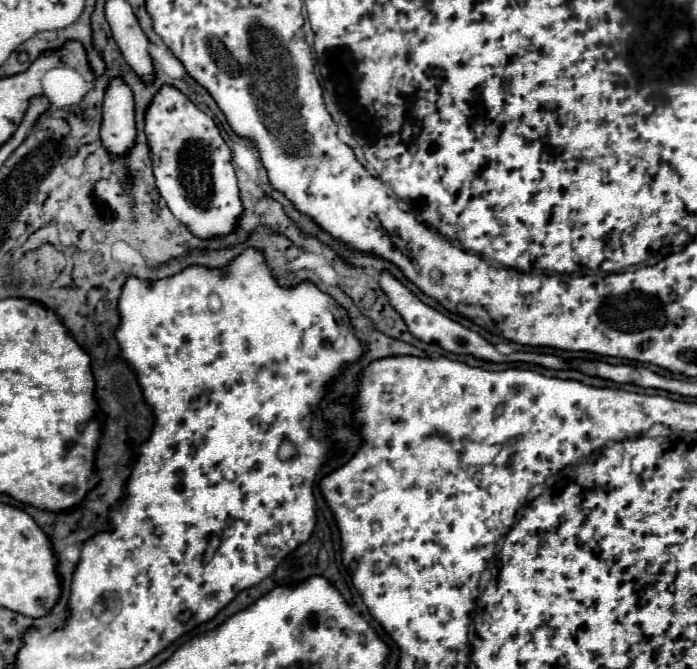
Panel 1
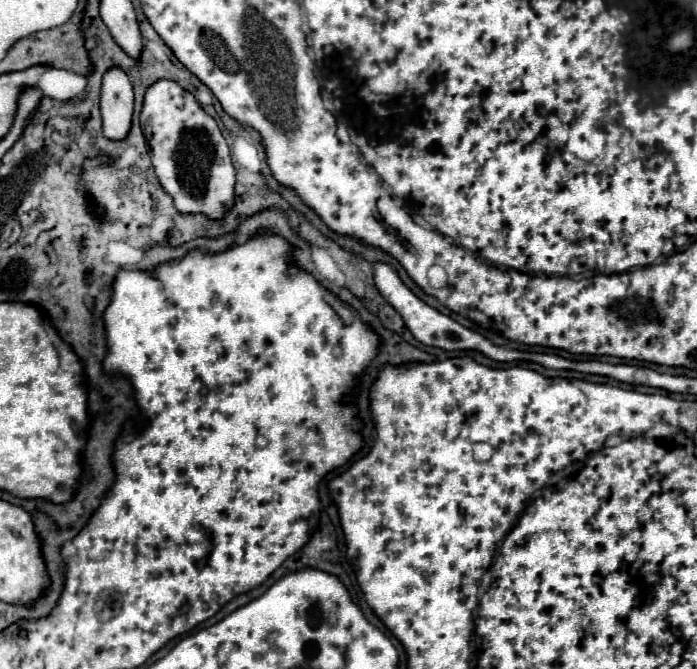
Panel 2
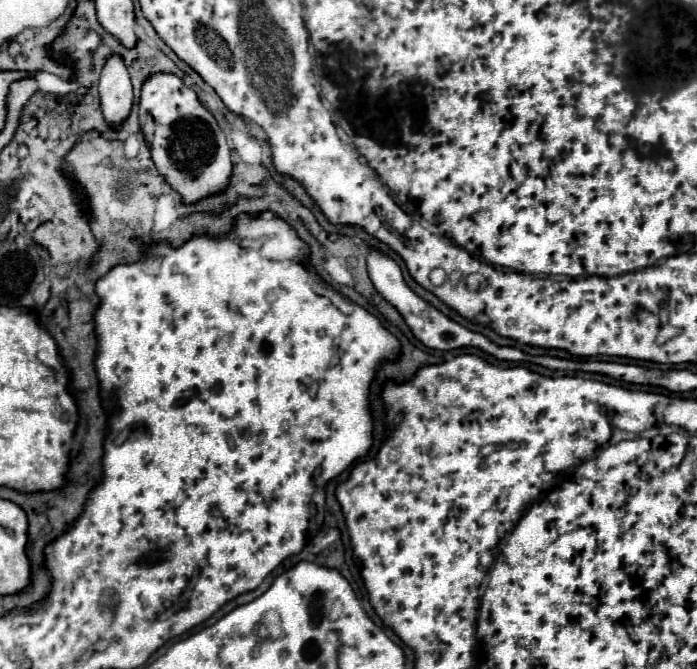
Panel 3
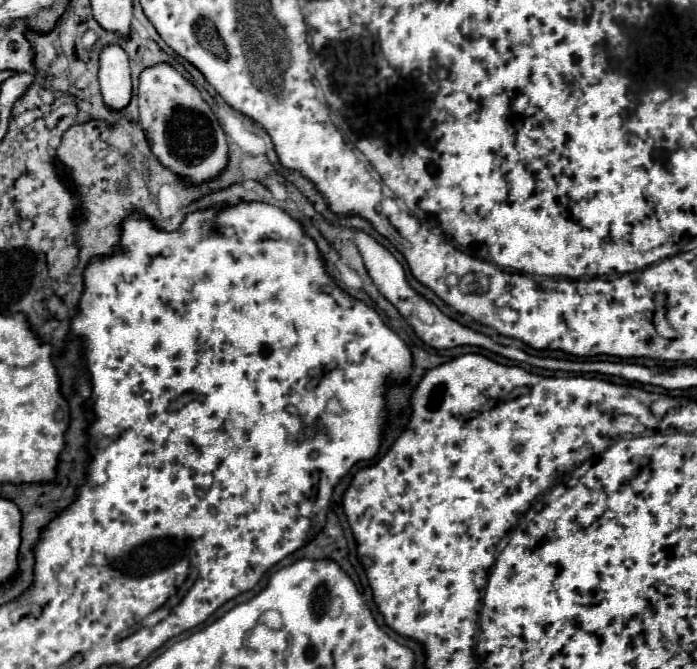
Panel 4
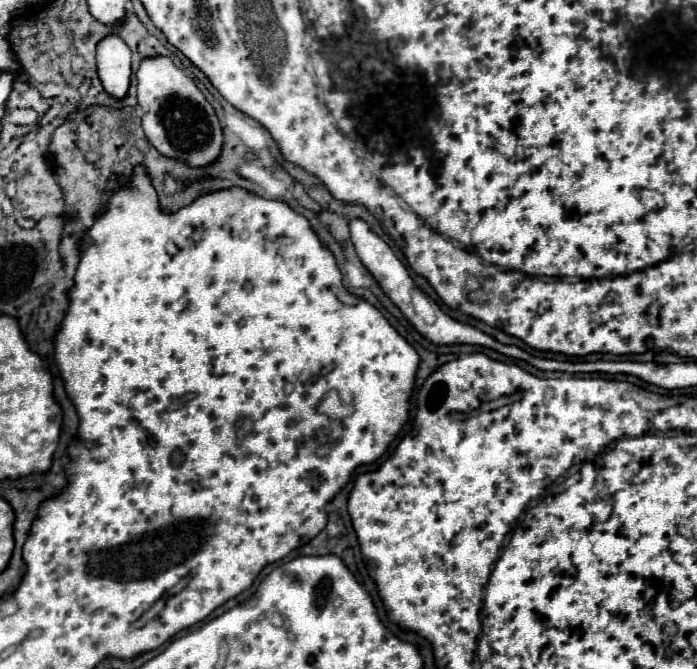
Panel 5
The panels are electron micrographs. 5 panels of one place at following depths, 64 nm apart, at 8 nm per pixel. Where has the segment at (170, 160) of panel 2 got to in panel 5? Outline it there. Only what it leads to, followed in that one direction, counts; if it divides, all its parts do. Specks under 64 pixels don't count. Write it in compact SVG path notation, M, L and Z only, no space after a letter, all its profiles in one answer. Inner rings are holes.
M150 56L138 68L138 106L142 110L142 128L154 148L190 166L212 164L222 150L222 128L216 112L200 88L168 56Z

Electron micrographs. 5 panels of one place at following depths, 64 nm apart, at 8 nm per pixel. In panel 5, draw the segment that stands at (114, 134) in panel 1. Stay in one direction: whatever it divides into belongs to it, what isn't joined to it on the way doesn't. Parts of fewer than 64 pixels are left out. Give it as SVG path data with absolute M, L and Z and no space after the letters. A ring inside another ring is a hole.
M118 34L98 42L96 66L106 92L114 98L124 98L130 86L130 48Z

